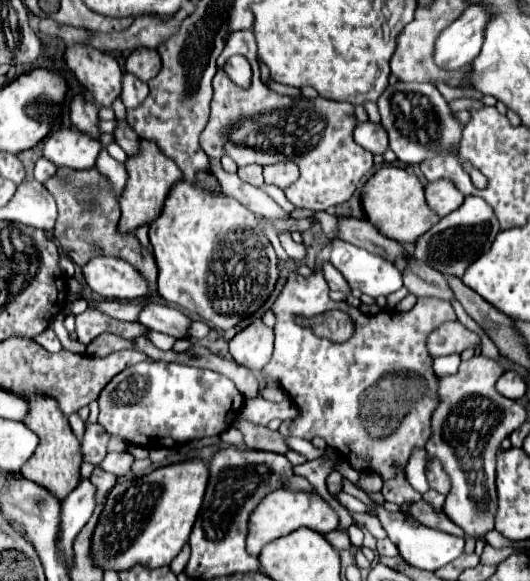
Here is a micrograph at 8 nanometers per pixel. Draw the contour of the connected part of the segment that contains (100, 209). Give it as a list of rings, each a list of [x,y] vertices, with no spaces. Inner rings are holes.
[[[92,167],[88,171],[76,171],[76,169],[58,169],[56,177],[50,177],[44,187],[48,187],[48,193],[52,193],[52,197],[58,203],[58,221],[54,227],[54,237],[60,241],[64,253],[76,263],[76,265],[84,265],[88,263],[94,255],[116,255],[126,259],[128,263],[132,263],[148,281],[156,281],[158,269],[156,269],[156,261],[150,249],[142,247],[140,241],[136,239],[134,233],[120,233],[116,229],[118,219],[120,219],[120,207],[118,207],[118,199],[112,193],[112,185]],[[80,189],[90,189],[90,193],[96,197],[96,205],[92,209],[86,209],[84,205],[78,203],[76,195]]]

